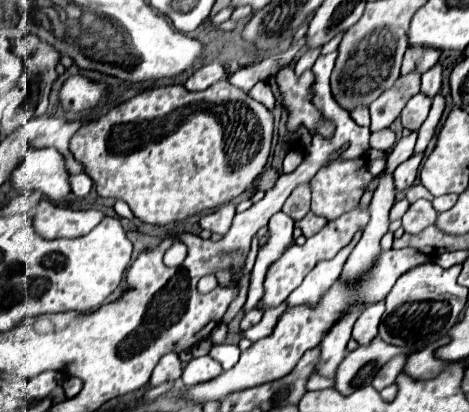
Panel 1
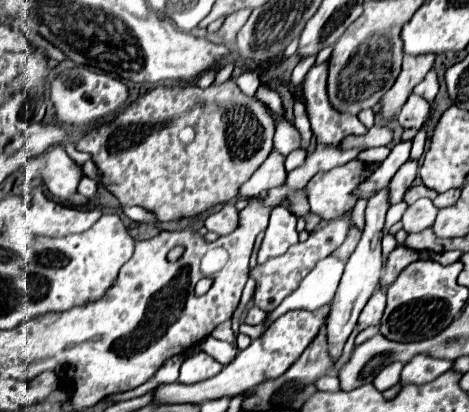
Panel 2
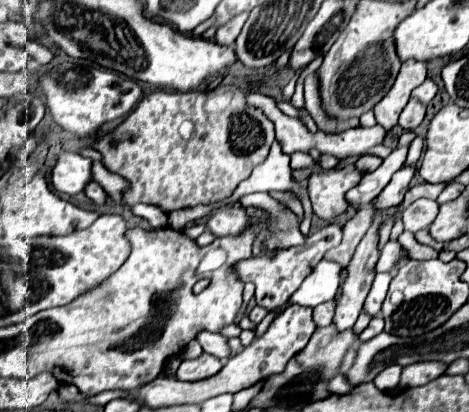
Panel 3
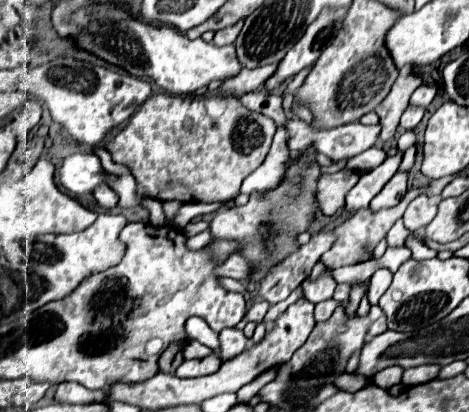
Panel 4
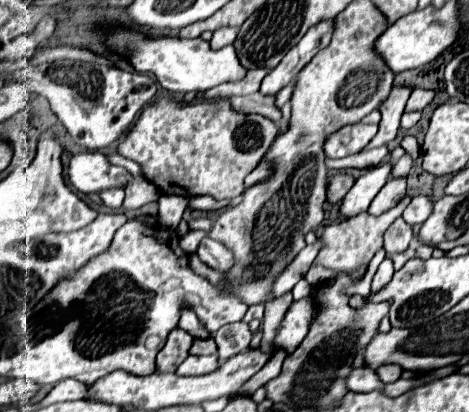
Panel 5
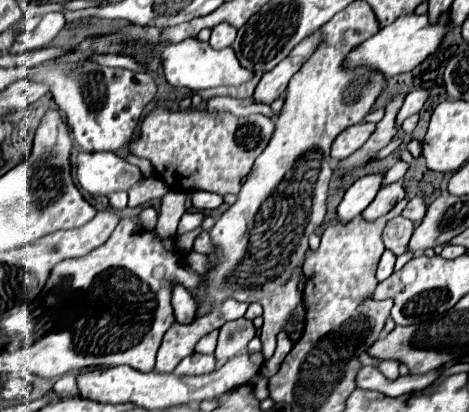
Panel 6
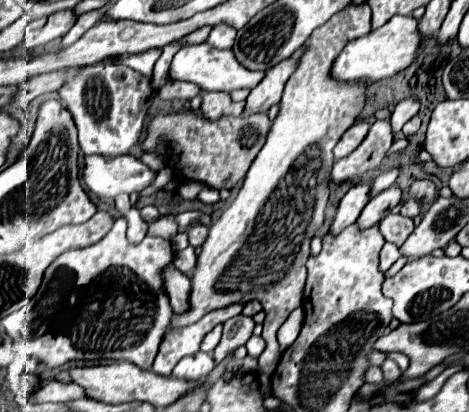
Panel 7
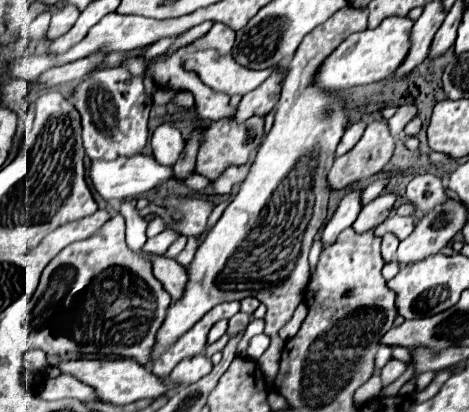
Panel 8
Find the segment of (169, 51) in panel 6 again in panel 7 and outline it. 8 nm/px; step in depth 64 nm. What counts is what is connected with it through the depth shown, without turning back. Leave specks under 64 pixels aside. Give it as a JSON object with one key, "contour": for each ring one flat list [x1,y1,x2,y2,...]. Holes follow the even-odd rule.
{"contour":[[204,42,194,46,182,46,170,64,170,76,172,80,182,80,202,86,204,90,232,92,232,90,252,90,264,78,264,72,246,70,242,64,238,64,232,50,216,50]]}

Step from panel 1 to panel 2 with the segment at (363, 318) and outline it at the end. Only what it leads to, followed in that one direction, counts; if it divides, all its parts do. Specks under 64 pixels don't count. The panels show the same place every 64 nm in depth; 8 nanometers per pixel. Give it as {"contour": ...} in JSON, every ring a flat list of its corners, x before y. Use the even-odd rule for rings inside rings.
{"contour":[[380,286,374,290,374,294,370,296,368,304,364,306,364,310,360,314,360,320,358,320,360,330,364,330,366,326,372,326,372,324,378,324,382,318,384,306,386,306,386,288]]}

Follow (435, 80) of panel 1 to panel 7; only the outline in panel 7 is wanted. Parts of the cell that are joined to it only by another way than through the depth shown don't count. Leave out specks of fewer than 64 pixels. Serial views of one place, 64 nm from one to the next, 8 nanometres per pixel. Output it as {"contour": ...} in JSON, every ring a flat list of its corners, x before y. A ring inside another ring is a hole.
{"contour":[[406,98,406,100,398,102,396,108,394,108,394,112,392,112,392,118,390,118,392,132,398,134,398,132,402,130,402,126,404,126,412,116,418,114,418,108,420,108,420,104,418,104,416,98]]}

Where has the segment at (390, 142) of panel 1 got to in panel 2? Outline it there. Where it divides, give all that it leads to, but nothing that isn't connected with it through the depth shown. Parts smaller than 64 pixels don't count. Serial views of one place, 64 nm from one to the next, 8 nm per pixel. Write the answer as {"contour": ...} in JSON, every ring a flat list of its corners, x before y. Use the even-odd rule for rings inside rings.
{"contour":[[372,126,362,136,346,136,340,140,340,150,348,148,370,148,370,146,386,146,392,140,392,130,388,126]]}

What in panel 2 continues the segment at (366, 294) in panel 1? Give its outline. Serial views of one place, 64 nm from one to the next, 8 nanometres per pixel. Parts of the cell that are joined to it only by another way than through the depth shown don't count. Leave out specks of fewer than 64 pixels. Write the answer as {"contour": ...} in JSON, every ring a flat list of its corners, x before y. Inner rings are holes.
{"contour":[[398,246,390,256,388,256,388,262,384,266,384,272,382,272,382,286,388,286,396,280,396,276,412,262,418,260,418,252,416,250,410,250,410,248,404,248,404,246]]}

